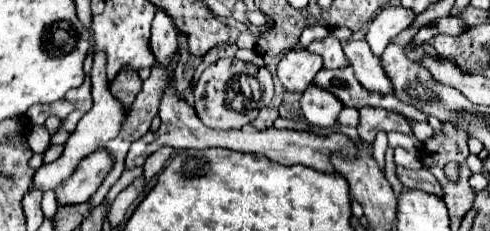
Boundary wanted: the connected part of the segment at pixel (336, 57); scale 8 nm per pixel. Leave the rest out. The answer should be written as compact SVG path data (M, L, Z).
M327 36L323 40L315 40L307 46L309 52L315 52L323 58L323 68L343 68L347 64L347 58L341 50L341 42L335 36Z

